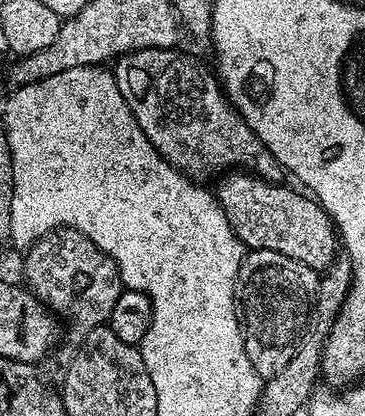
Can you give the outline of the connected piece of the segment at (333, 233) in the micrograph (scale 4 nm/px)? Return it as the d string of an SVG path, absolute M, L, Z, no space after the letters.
M241 170L231 171L219 180L222 181L218 184L218 192L216 191L218 206L228 218L236 238L240 238L240 242L247 249L276 250L276 254L295 259L296 262L313 268L319 274L332 266L340 253L340 237L333 220L317 200L311 198L305 191L293 192L292 189L285 188L285 183L261 180L259 176L251 176L250 173Z

